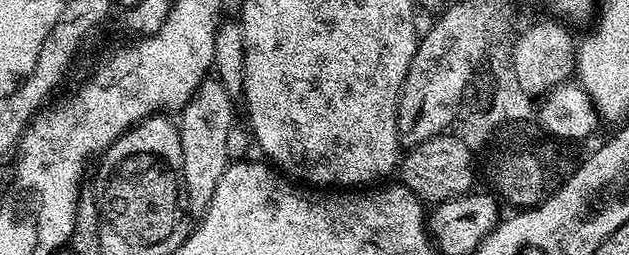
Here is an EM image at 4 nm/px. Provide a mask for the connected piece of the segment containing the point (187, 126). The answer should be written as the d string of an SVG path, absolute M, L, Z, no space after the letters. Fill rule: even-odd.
M208 77L198 87L196 93L181 110L178 119L181 137L181 163L184 169L185 193L193 214L205 212L207 205L216 191L220 177L229 166L227 153L228 133L235 124L234 99L226 91L226 87L214 77Z

